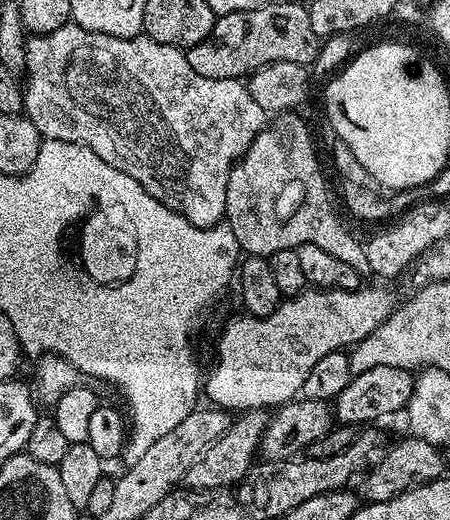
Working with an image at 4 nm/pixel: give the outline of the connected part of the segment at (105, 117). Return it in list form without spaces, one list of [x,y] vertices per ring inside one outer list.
[[[72,22],[64,24],[59,30],[51,30],[42,36],[30,35],[25,41],[26,66],[24,69],[26,80],[23,80],[23,95],[25,98],[24,115],[29,117],[39,130],[41,136],[48,140],[57,140],[87,145],[87,147],[103,157],[108,165],[123,170],[151,198],[163,202],[172,212],[178,212],[187,222],[200,228],[213,228],[225,220],[225,203],[227,202],[227,182],[233,165],[245,155],[245,151],[255,142],[257,135],[267,127],[267,113],[259,106],[249,93],[248,83],[240,79],[203,78],[191,68],[186,53],[175,46],[167,46],[155,42],[144,34],[127,38],[115,38],[111,34],[99,34],[91,30],[83,30]]]

